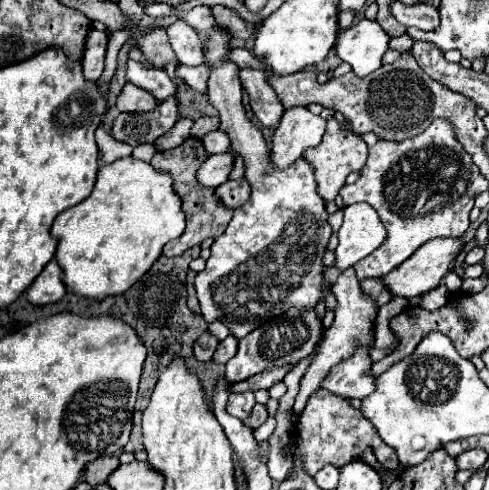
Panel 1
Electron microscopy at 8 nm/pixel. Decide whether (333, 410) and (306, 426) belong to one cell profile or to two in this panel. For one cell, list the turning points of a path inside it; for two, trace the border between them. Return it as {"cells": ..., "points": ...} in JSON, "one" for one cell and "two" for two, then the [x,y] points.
{"cells":"one","points":[[320,411]]}

